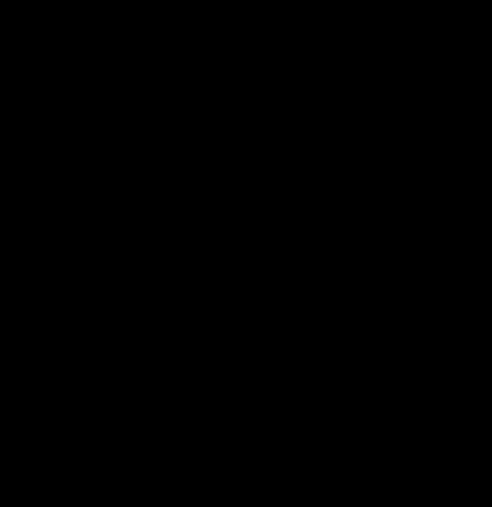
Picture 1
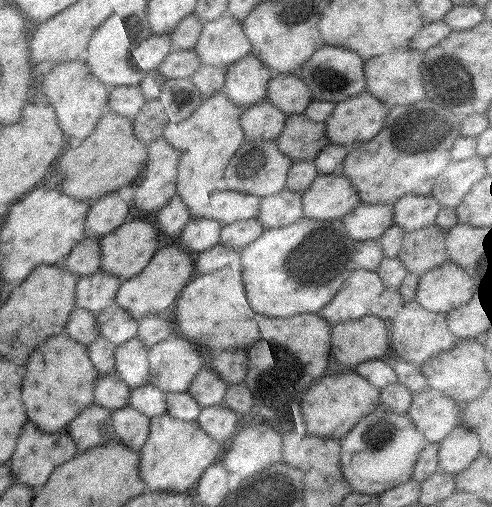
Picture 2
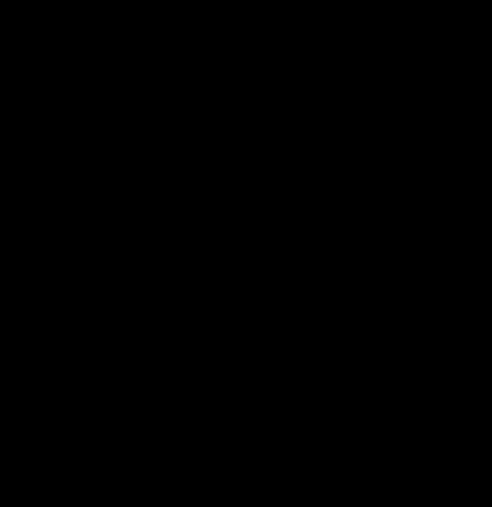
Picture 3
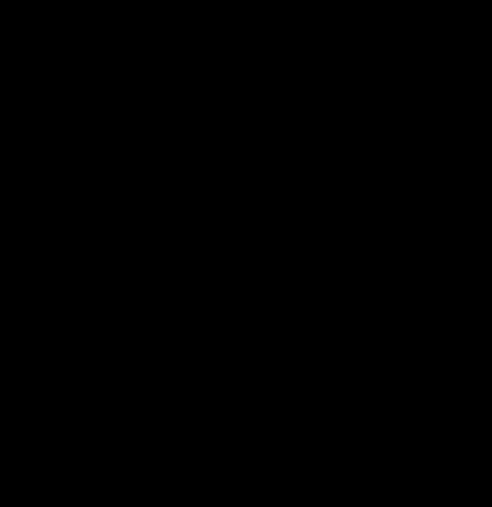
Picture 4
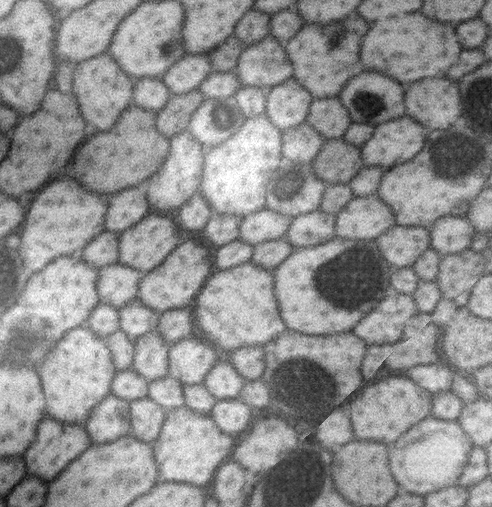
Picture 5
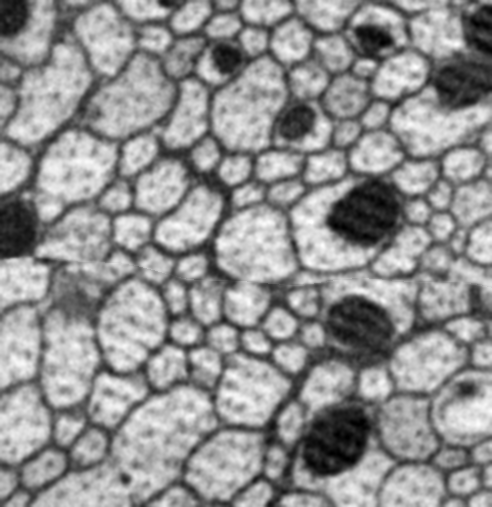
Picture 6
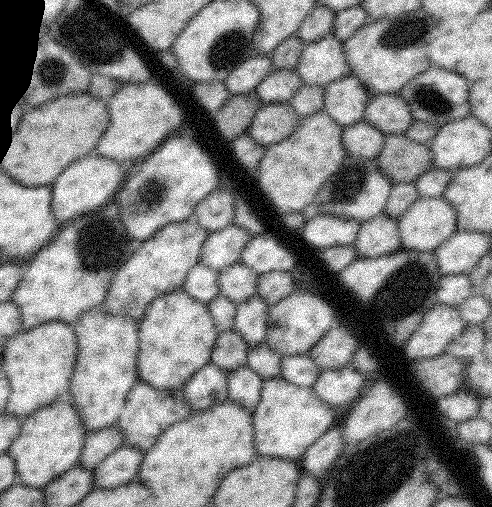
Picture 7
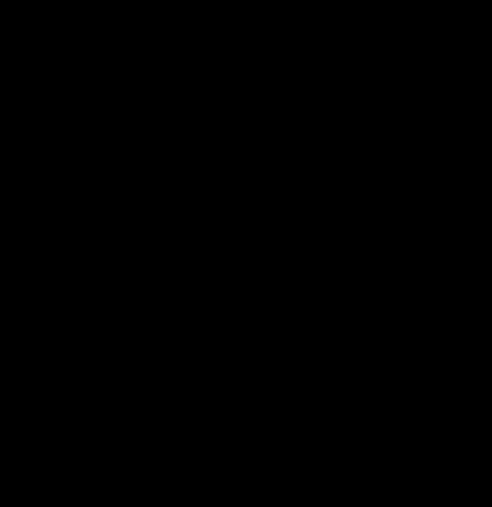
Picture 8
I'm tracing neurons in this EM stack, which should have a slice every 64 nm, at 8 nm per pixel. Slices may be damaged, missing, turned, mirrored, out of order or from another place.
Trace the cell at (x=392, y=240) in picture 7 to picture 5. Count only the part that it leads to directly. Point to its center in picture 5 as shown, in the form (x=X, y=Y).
(x=310, y=229)

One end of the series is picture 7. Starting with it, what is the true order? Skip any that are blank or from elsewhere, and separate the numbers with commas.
7, 2, 6, 5

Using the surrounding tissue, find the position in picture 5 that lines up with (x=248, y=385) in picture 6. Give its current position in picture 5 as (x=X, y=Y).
(x=193, y=438)

